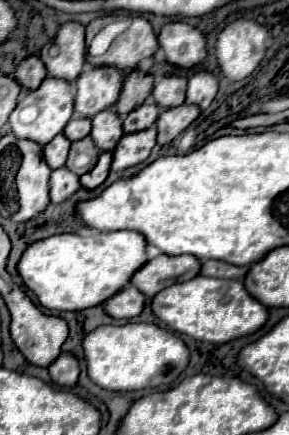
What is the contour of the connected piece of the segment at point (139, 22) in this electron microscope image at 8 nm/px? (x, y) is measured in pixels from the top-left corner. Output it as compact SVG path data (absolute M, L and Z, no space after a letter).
M139 16L131 18L131 26L113 40L113 44L105 54L101 56L87 54L87 62L91 66L105 64L105 66L133 70L141 58L153 56L155 48L157 48L157 36L151 24Z

